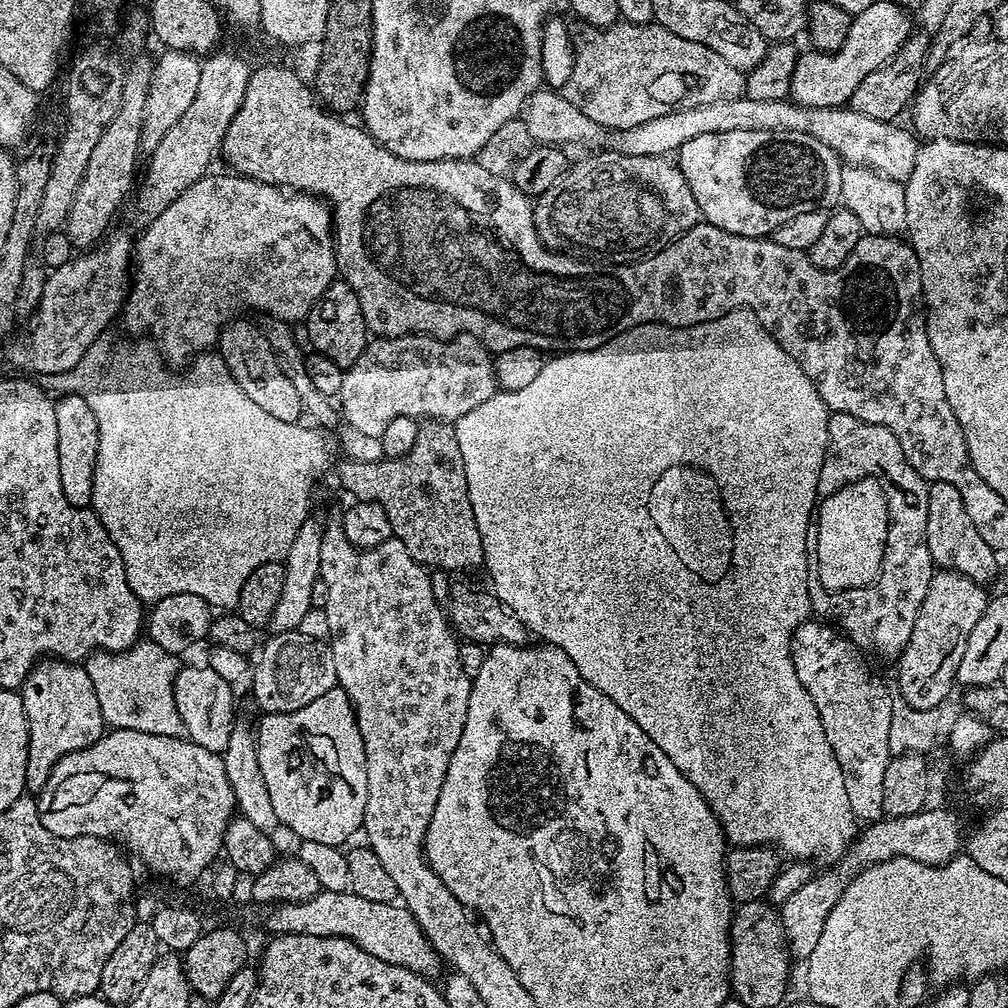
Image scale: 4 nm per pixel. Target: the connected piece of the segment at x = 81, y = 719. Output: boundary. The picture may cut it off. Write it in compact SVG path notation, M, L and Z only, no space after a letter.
M55 658L41 659L28 671L18 691L28 719L24 787L29 793L39 794L46 786L54 766L58 766L66 754L98 742L106 731L106 725L98 706L98 694L94 694L94 682L90 682L90 674L79 663Z

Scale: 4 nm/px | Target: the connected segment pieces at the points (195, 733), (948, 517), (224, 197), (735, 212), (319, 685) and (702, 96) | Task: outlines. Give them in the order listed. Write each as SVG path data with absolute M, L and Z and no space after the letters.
M192 664L189 668L181 667L177 671L174 702L184 723L187 739L211 752L224 753L226 742L230 742L230 734L237 723L236 700L232 697L232 692L233 685L228 684L219 674L214 674L214 670L207 666L200 665L199 668L198 665Z
M932 482L928 485L928 505L926 506L926 546L932 555L933 565L941 569L957 572L970 578L976 584L985 586L996 576L996 560L998 554L978 534L974 522L970 522L970 514L966 514L966 506L962 502L962 494L950 486L950 482Z
M209 174L198 182L194 182L194 186L190 186L190 190L178 194L178 198L174 198L174 202L170 202L170 206L166 206L166 210L162 210L162 214L158 214L158 218L147 221L145 228L148 229L141 234L140 241L137 239L134 244L134 275L131 277L128 295L122 309L124 328L132 335L129 337L151 338L161 357L172 366L187 365L193 358L207 353L211 349L208 347L211 344L213 347L219 341L220 330L225 327L224 316L227 316L228 310L235 304L252 303L253 307L258 307L269 317L287 322L303 321L310 309L315 306L316 299L334 283L338 276L332 214L325 201L311 194L277 188L274 184L263 184L257 180L251 180L248 176L231 175Z
M766 130L698 134L680 148L678 167L698 202L701 217L739 236L768 238L778 226L800 215L832 210L841 203L842 161L808 134Z
M300 631L277 632L269 637L259 649L260 661L255 661L250 672L252 696L261 713L302 710L314 698L322 698L322 694L337 687L332 649L325 641L306 637Z
M617 22L610 25L609 28L595 28L584 24L572 36L572 52L572 73L569 74L564 88L562 87L562 95L574 106L578 106L578 110L582 110L582 114L586 114L586 118L590 118L590 122L594 122L601 130L619 130L630 126L642 126L642 122L650 122L650 118L662 118L662 114L675 112L685 102L687 107L693 108L694 106L702 106L706 102L733 100L745 95L745 73L730 66L730 62L726 62L726 58L722 58L722 54L714 54L714 50L710 50L706 46L698 46L698 42L686 42L686 38L678 38L678 34L670 34L670 30L666 30L655 22L650 24Z

